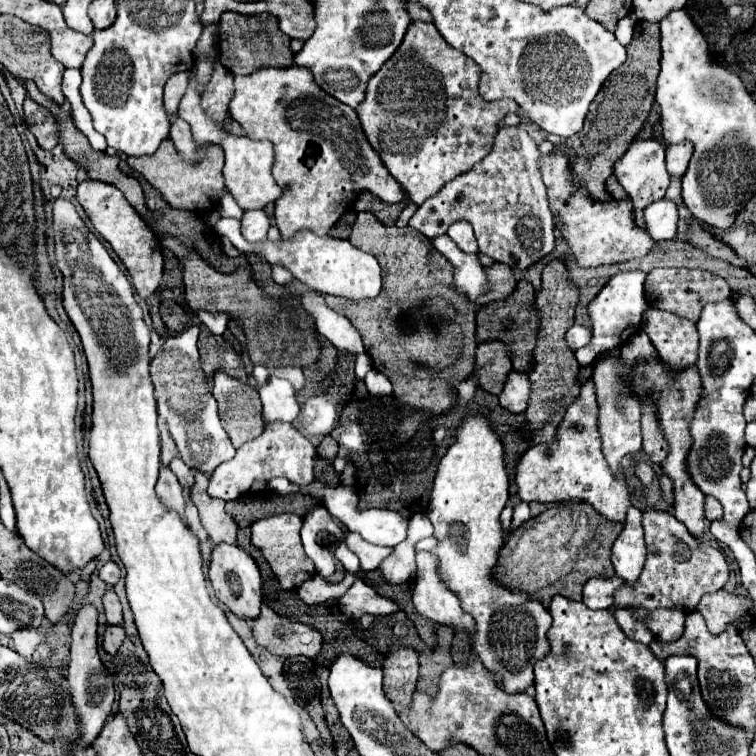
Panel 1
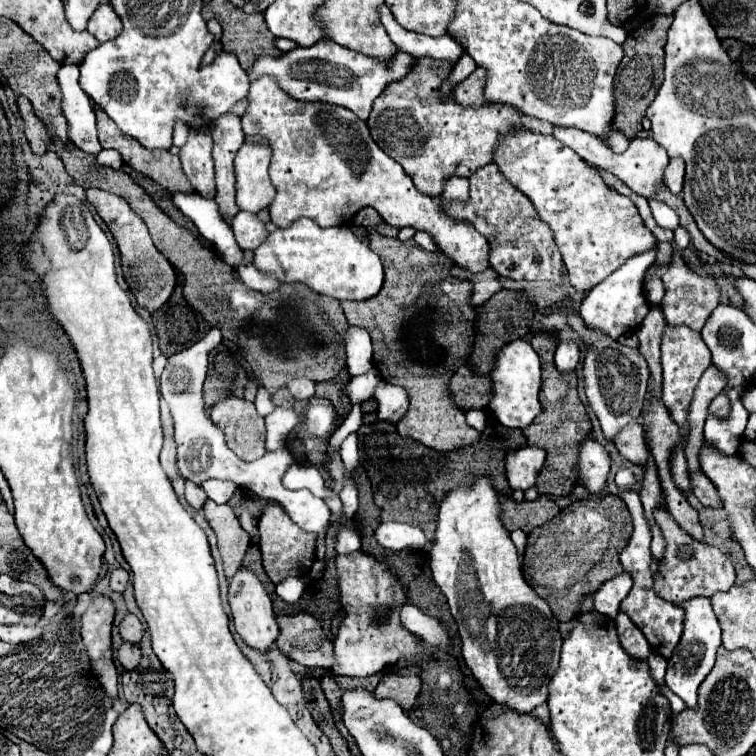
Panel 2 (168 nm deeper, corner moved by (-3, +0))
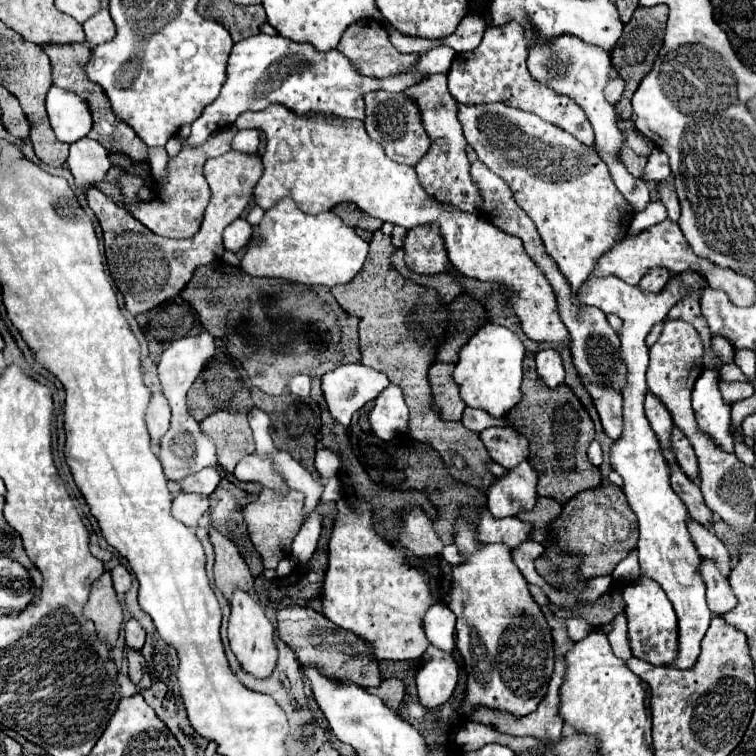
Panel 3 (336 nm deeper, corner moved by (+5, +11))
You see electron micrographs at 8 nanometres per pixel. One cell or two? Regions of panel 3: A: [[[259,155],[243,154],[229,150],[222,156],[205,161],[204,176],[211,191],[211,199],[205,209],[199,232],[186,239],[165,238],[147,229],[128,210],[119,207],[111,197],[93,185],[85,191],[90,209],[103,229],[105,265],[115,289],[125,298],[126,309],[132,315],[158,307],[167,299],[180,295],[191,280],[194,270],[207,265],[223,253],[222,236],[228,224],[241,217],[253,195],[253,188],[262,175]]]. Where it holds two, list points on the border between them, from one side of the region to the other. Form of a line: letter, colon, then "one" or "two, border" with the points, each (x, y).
A: one

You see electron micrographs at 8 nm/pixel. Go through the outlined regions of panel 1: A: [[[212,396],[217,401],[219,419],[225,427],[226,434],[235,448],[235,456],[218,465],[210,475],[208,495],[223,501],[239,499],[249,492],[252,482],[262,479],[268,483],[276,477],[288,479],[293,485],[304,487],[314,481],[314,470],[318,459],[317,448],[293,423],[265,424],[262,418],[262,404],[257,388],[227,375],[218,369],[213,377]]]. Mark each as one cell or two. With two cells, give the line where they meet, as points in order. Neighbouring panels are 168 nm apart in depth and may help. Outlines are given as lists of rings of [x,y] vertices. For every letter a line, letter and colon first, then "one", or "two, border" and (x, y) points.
A: two, border (265, 424), (257, 435), (246, 440), (235, 450)

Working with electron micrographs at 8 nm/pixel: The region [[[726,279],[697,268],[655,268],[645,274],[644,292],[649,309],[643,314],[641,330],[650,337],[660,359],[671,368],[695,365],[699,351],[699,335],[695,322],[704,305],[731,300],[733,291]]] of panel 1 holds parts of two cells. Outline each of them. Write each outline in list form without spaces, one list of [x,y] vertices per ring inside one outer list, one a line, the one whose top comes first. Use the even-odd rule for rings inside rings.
[[[655,268],[645,274],[644,292],[649,307],[668,311],[678,317],[698,322],[707,303],[731,300],[733,291],[726,279],[697,268]]]
[[[649,307],[644,311],[641,330],[650,337],[660,359],[671,368],[695,365],[699,351],[695,322]]]

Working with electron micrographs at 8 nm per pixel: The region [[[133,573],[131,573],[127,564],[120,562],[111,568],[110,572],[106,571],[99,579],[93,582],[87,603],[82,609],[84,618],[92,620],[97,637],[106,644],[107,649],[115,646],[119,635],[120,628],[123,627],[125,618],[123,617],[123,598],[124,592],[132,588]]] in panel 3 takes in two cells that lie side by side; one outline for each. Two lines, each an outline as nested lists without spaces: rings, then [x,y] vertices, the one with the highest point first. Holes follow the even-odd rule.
[[[120,562],[110,570],[112,584],[119,598],[123,598],[124,592],[132,588],[133,573],[127,564]]]
[[[104,572],[93,582],[82,614],[84,618],[92,620],[97,637],[109,650],[115,646],[119,630],[125,621],[123,607],[123,602],[112,584],[110,572]]]

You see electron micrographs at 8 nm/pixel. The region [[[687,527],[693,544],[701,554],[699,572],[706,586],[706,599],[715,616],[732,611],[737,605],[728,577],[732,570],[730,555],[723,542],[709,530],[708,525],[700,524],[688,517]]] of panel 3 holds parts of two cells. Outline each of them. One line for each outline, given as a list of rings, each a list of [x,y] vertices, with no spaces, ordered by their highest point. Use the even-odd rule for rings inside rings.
[[[688,517],[687,527],[698,553],[704,558],[715,560],[719,571],[723,572],[725,577],[729,577],[732,566],[729,551],[723,542],[709,530],[708,525],[700,524],[691,517]]]
[[[701,558],[699,572],[706,586],[706,599],[711,612],[715,616],[720,616],[725,612],[732,611],[738,601],[731,589],[728,577],[719,571],[715,560]]]

